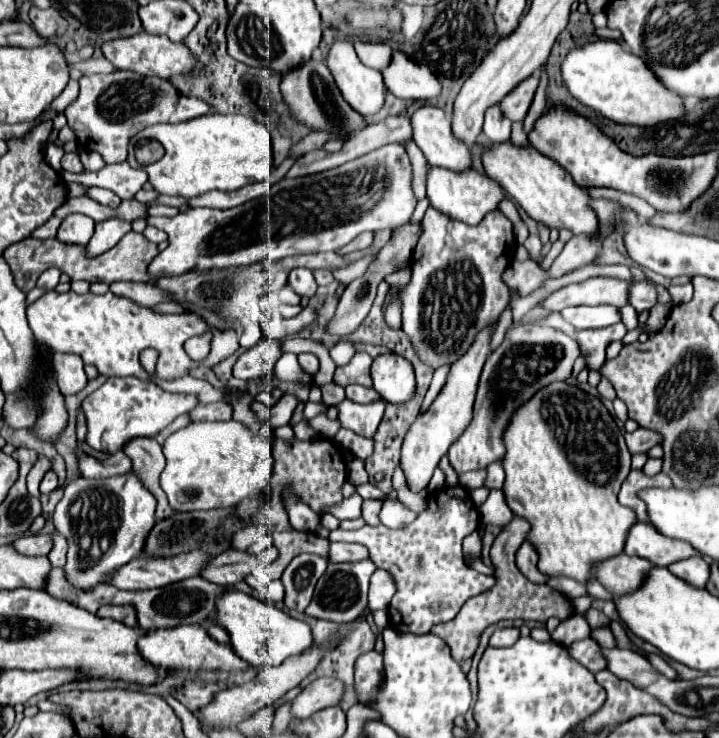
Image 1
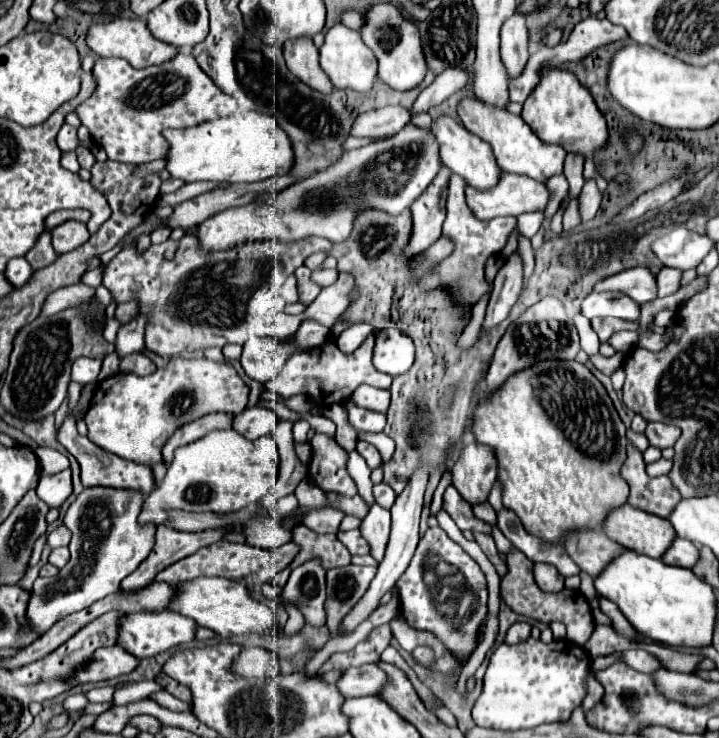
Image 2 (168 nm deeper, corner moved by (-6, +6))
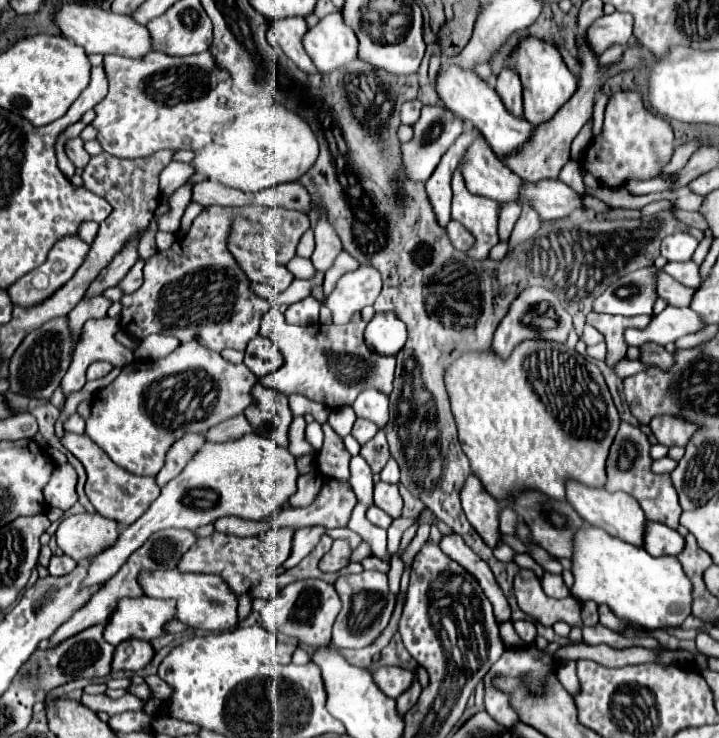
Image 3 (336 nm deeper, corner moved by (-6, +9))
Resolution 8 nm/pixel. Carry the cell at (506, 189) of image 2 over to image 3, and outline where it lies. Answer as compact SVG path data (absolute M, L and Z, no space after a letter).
M524 181L518 193L518 205L528 203L542 219L568 217L582 199L562 181Z

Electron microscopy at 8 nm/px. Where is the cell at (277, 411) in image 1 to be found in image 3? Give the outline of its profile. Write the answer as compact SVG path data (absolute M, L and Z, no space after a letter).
M238 415L230 421L222 421L220 425L214 425L212 429L208 429L206 439L208 441L230 441L230 439L240 439L252 431L254 427L246 419L246 415Z

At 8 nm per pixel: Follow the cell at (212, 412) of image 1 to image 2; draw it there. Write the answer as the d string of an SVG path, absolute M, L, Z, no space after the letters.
M214 414L214 416L204 416L202 420L196 420L194 424L186 424L182 428L178 428L178 432L174 432L174 436L166 442L162 454L164 454L164 464L168 466L174 460L174 450L180 446L186 446L194 440L204 438L206 434L210 434L212 430L226 430L232 424L232 416L222 416L222 414Z

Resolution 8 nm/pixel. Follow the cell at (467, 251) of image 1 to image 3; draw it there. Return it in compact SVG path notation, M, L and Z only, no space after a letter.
M460 169L454 171L452 191L452 219L462 223L474 235L474 245L466 251L466 255L482 261L498 243L498 213L502 205L494 199L472 195L464 185Z

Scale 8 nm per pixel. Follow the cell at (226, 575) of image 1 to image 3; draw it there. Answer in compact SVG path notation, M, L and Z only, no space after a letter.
M308 527L308 529L298 529L294 533L294 539L292 539L292 553L290 557L284 561L284 569L292 569L296 567L314 547L316 543L320 541L320 537L324 535L324 527Z

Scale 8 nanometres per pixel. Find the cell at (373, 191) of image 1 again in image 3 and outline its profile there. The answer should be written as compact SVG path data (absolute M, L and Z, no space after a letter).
M422 107L420 119L412 125L414 135L408 143L400 145L400 157L402 157L402 169L404 169L404 177L408 181L414 183L424 183L430 179L430 175L434 173L438 161L442 159L442 155L450 149L450 145L462 135L464 131L464 121L458 119L454 113L450 113L444 107Z

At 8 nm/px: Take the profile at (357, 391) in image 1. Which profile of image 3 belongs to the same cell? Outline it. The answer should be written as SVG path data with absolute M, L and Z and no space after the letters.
M364 389L352 403L352 409L358 417L366 417L382 429L388 421L388 395L378 393L378 389Z

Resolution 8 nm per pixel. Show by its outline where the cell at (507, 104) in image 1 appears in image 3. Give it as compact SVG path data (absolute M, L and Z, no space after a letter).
M612 13L604 15L590 26L586 40L591 49L599 57L612 45L626 45L632 35L632 17L628 13Z

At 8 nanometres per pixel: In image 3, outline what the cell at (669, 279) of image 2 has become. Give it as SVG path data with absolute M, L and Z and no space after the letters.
M692 261L686 263L666 263L664 271L674 277L678 283L688 285L688 287L698 287L700 285L700 275L698 275L698 265Z

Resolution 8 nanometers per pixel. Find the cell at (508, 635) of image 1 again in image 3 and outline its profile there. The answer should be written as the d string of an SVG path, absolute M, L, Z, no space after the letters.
M514 621L514 629L526 645L530 645L536 637L536 627L532 621Z

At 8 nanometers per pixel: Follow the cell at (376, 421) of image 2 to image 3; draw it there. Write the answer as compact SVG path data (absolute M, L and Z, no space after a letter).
M358 417L356 423L354 423L354 427L352 427L352 435L354 435L354 439L356 439L360 445L364 445L366 441L370 441L376 433L378 433L378 425L374 425L370 419Z

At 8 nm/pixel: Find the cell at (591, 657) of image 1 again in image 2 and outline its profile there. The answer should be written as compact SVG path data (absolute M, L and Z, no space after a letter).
M628 650L628 652L624 652L624 664L628 664L630 668L634 668L638 672L644 672L644 674L652 674L652 672L664 668L660 664L660 660L646 650Z

